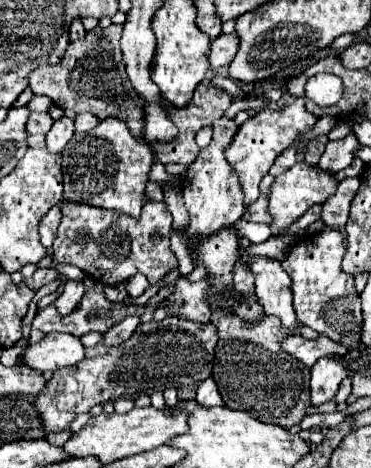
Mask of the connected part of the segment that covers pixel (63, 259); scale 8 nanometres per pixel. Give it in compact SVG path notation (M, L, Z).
M147 201L143 205L141 217L123 215L119 211L109 211L91 205L75 205L75 203L61 203L63 219L53 241L53 261L45 269L37 269L29 279L23 283L29 289L39 291L47 283L59 279L57 265L75 265L89 277L105 283L105 285L119 285L131 279L135 273L143 273L151 285L155 285L169 269L177 267L177 257L169 249L169 233L173 217L163 203Z

